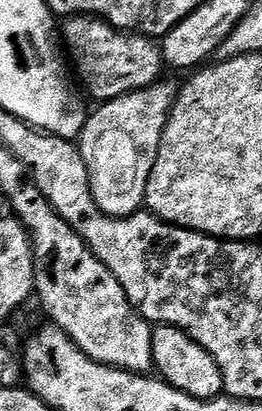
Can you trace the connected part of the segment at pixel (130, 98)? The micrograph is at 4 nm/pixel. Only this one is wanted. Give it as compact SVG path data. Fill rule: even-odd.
M158 81L141 90L132 91L123 97L106 100L94 114L86 118L84 129L79 136L79 146L84 163L88 167L91 181L92 196L105 215L121 218L133 215L144 206L147 181L154 171L158 159L158 147L165 132L166 121L169 119L176 103L178 88L166 81Z

